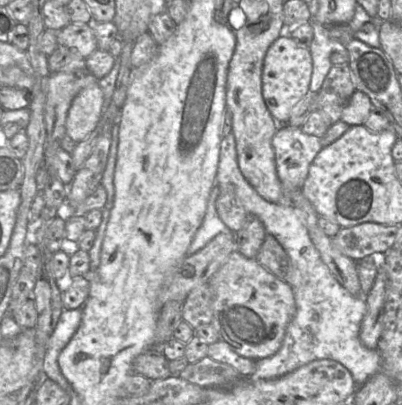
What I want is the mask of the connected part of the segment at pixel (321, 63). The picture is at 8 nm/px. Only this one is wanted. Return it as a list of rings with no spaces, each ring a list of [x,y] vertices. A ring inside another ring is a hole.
[[[314,19],[311,22],[314,37],[309,46],[313,61],[309,91],[317,93],[333,65],[330,58],[331,54],[333,52],[348,53],[348,50],[343,43],[330,36],[329,26],[322,25]]]

